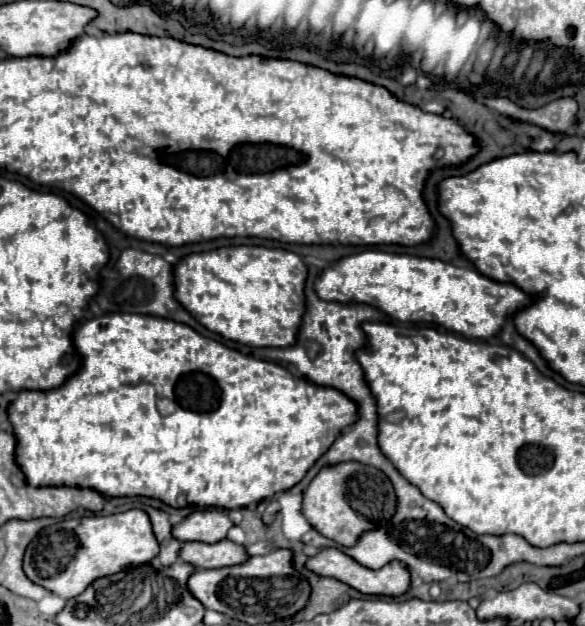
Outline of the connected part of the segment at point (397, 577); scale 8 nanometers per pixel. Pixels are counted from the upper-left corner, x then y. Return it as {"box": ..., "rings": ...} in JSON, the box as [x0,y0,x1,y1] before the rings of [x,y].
{"box":[306,548,410,596],"rings":[[[322,548],[316,556],[310,556],[306,562],[306,568],[316,572],[318,576],[330,576],[336,578],[344,584],[350,584],[352,588],[360,590],[362,594],[376,594],[376,596],[400,596],[410,588],[410,574],[406,570],[406,566],[398,560],[388,562],[386,566],[382,566],[380,570],[368,570],[362,568],[356,560],[350,560],[350,556],[346,556],[342,550],[338,548]]]}

